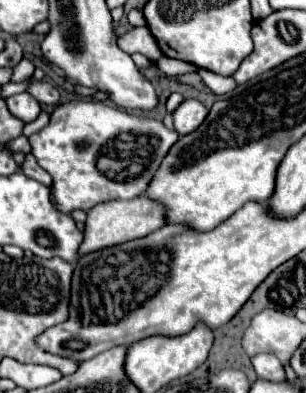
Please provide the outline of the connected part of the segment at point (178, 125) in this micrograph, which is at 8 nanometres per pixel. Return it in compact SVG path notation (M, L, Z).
M184 100L176 110L174 110L174 130L184 136L184 134L190 134L194 132L206 118L208 110L206 106L200 102L200 100Z

